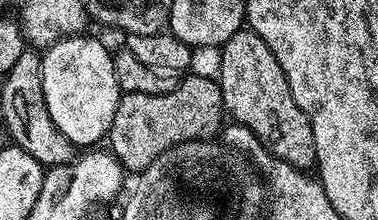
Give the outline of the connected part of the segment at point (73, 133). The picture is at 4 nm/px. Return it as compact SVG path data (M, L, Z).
M86 36L63 37L42 53L44 103L48 103L48 115L52 115L52 123L56 123L76 147L97 146L94 144L109 134L120 96L111 50L106 50L96 38Z

